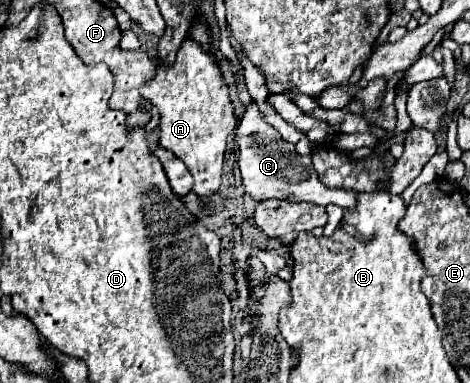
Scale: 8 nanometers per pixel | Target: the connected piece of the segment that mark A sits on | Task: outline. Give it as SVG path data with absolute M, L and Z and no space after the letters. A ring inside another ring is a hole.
M188 36L188 38L184 38L184 42L180 46L174 64L166 64L156 58L156 76L152 80L148 80L140 92L148 102L152 102L160 110L160 146L170 150L172 154L176 154L188 166L190 174L194 176L192 190L200 198L208 198L210 194L214 194L218 190L220 178L222 178L226 140L234 132L234 126L236 126L232 102L228 96L228 82L222 76L220 64L214 60L214 56L208 50L204 50L204 46L200 42L196 42L194 38Z

